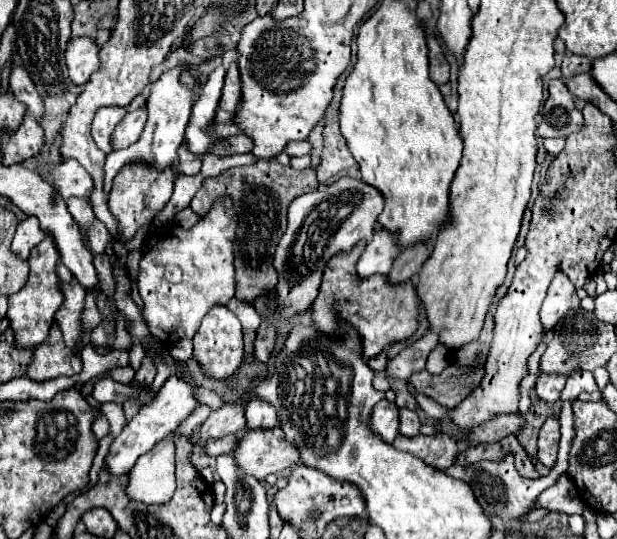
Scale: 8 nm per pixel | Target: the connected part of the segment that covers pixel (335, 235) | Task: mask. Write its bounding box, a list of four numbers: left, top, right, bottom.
[273,177,385,319]

